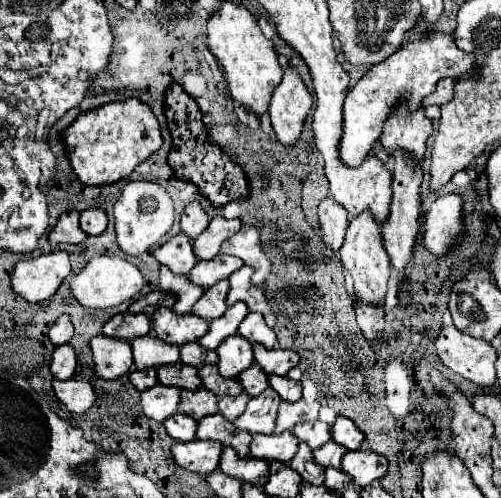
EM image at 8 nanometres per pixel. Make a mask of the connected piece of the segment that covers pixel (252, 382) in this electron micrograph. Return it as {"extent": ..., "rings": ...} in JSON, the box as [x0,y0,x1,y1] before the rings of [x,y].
{"extent":[236,365,268,397],"rings":[[[250,365],[244,373],[240,373],[240,377],[236,377],[236,381],[240,381],[244,393],[250,395],[250,397],[256,397],[256,395],[260,395],[264,389],[268,389],[266,373],[264,373],[258,365]]]}

